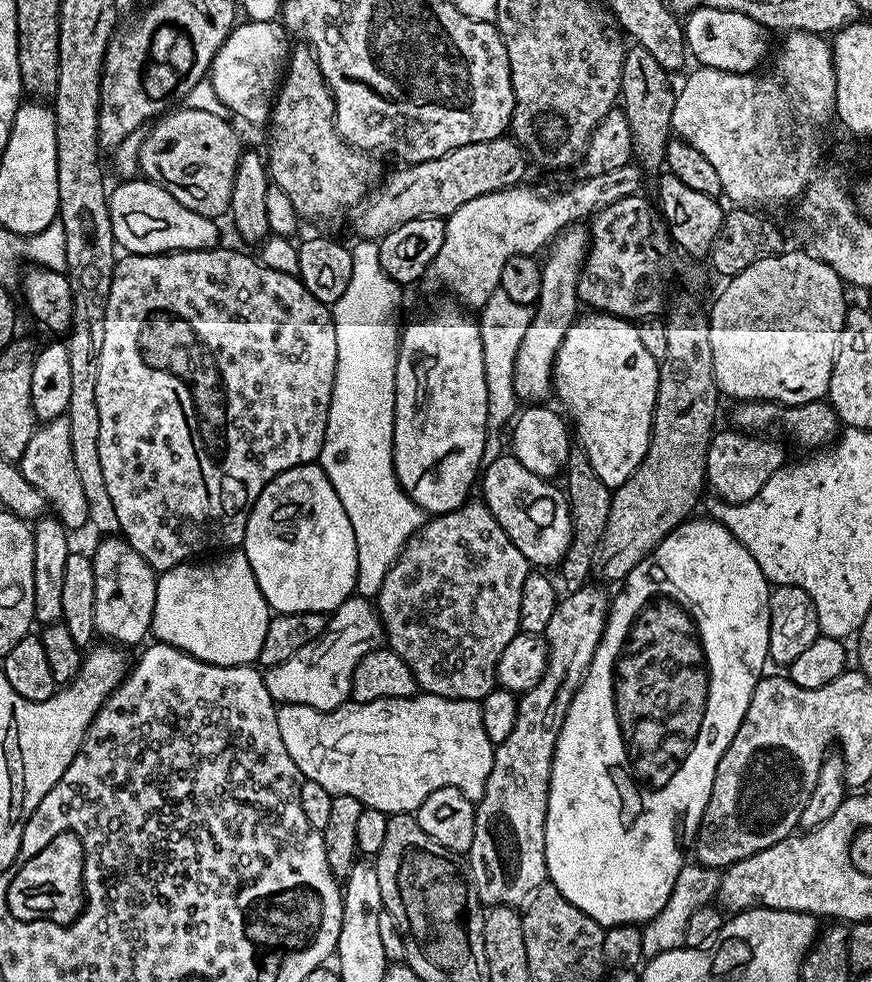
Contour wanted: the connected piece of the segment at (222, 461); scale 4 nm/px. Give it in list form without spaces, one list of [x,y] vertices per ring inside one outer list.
[[[203,248],[193,252],[160,252],[156,256],[134,256],[124,254],[117,259],[114,278],[110,282],[110,298],[106,302],[106,334],[102,341],[102,358],[98,362],[98,459],[102,461],[102,474],[106,478],[106,490],[110,494],[110,502],[114,502],[114,511],[118,514],[118,526],[123,539],[128,541],[150,567],[155,568],[157,573],[170,570],[174,566],[191,561],[199,552],[208,552],[211,548],[216,550],[236,550],[244,543],[246,534],[246,522],[248,512],[254,506],[258,494],[270,481],[278,474],[290,470],[299,464],[310,464],[319,461],[320,451],[324,445],[324,435],[326,434],[326,422],[328,421],[328,411],[330,410],[330,398],[334,390],[334,374],[336,373],[336,363],[338,362],[338,338],[334,338],[334,321],[329,305],[318,302],[310,290],[300,280],[299,275],[280,273],[278,270],[268,269],[254,255],[247,256],[244,252],[235,252],[232,248]]]

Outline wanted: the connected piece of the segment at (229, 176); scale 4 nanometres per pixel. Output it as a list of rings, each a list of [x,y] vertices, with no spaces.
[[[180,106],[160,116],[147,129],[148,137],[140,140],[139,171],[143,179],[154,182],[162,186],[162,190],[174,194],[174,198],[178,198],[182,206],[190,206],[190,210],[213,218],[220,218],[223,212],[225,215],[232,207],[234,174],[242,151],[239,134],[219,114],[219,111],[207,108],[194,110],[187,106]]]

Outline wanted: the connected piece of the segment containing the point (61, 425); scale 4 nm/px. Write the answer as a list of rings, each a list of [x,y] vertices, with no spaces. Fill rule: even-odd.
[[[67,415],[41,423],[26,446],[26,454],[18,461],[20,472],[44,496],[57,520],[69,530],[88,524],[86,494],[82,491],[82,481],[78,479],[78,469],[74,467],[74,450],[70,450],[70,422]]]

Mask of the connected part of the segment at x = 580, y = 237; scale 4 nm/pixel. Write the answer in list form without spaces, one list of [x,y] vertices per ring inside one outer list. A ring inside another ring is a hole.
[[[569,226],[553,239],[547,249],[548,261],[545,259],[542,264],[542,294],[538,294],[532,313],[530,330],[526,332],[526,338],[522,338],[522,346],[518,346],[518,358],[516,359],[516,377],[514,378],[514,390],[521,401],[544,402],[553,391],[552,367],[556,365],[556,355],[562,346],[562,338],[566,338],[566,330],[578,319],[578,311],[581,307],[578,298],[578,278],[580,271],[584,268],[584,259],[588,256],[590,243],[590,232],[584,226]]]

